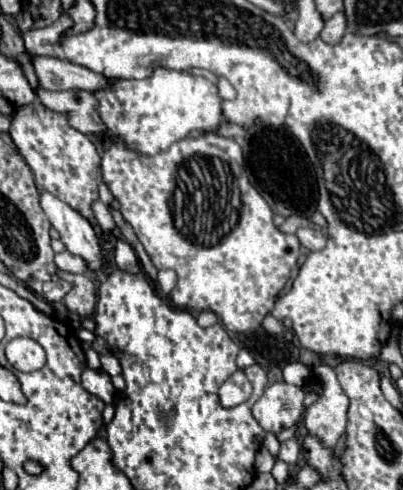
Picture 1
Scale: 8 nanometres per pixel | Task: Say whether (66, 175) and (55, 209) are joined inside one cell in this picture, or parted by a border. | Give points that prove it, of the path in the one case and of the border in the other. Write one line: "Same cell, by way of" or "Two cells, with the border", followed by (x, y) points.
Two cells, with the border (41, 190), (54, 194), (59, 200), (69, 204), (73, 210), (79, 212), (82, 216)

